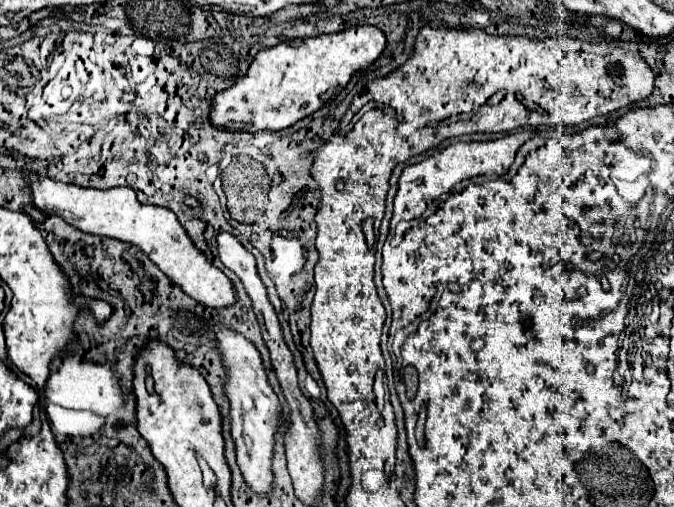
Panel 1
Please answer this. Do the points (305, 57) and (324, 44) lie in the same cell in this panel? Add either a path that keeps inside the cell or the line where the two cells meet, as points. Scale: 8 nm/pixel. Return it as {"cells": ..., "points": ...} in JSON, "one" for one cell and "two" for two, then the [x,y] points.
{"cells":"one","points":[[315,52]]}

